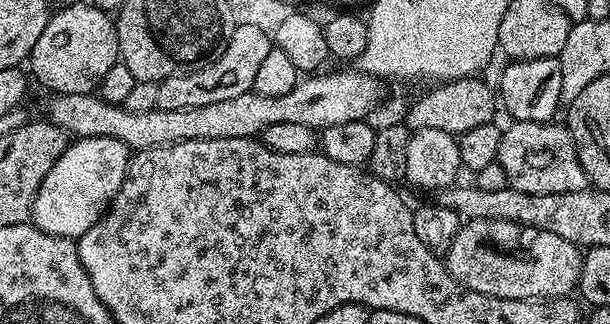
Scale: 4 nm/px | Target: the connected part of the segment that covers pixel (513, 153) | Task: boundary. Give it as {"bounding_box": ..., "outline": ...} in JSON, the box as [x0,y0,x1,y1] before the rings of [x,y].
{"bounding_box":[495,121,589,193],"outline":[[[513,121],[510,124],[509,128],[506,126],[502,130],[495,160],[503,169],[508,186],[519,189],[523,193],[575,193],[589,187],[589,179],[583,173],[583,167],[579,165],[575,147],[569,136],[568,126],[556,127],[558,124],[553,121],[547,123]]]}

